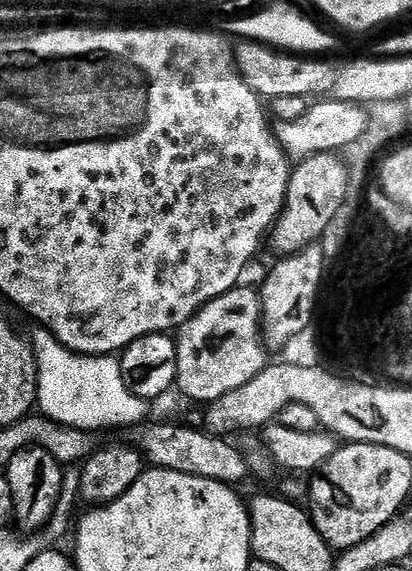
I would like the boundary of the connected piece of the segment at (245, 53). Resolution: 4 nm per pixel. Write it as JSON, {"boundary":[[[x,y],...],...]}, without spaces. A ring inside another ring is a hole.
{"boundary":[[[243,40],[238,43],[240,46],[237,45],[234,47],[233,55],[234,55],[234,63],[236,66],[239,67],[239,75],[242,76],[243,79],[249,84],[249,88],[255,91],[256,94],[259,95],[260,99],[263,100],[270,100],[272,98],[276,98],[277,96],[312,96],[311,94],[319,94],[315,96],[323,96],[323,94],[332,89],[335,85],[335,75],[337,73],[336,67],[331,67],[327,62],[319,62],[323,60],[316,60],[314,57],[311,56],[296,56],[294,53],[291,52],[280,52],[278,49],[272,48],[270,45],[257,42],[254,40]]]}

